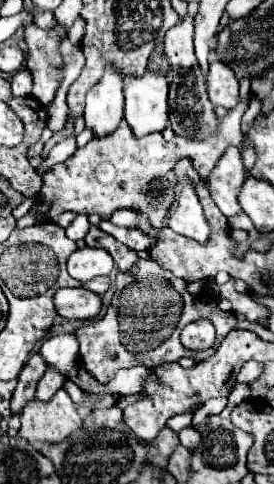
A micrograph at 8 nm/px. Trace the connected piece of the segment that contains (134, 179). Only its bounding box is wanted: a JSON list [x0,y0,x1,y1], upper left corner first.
[32,101,248,227]

